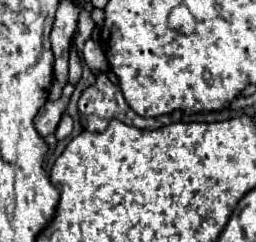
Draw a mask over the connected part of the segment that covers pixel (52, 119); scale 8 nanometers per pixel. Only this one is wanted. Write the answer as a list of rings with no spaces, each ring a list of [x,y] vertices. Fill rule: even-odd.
[[[68,84],[68,86],[62,90],[60,100],[50,100],[50,102],[46,102],[46,104],[40,108],[40,112],[38,112],[36,118],[34,118],[34,126],[36,126],[36,130],[38,130],[40,136],[48,136],[48,134],[54,134],[54,132],[56,132],[58,122],[60,122],[62,114],[64,114],[66,108],[68,108],[68,102],[70,102],[72,92],[74,92],[74,86]]]

